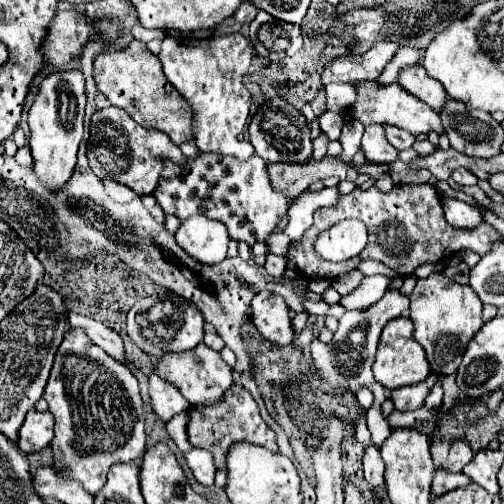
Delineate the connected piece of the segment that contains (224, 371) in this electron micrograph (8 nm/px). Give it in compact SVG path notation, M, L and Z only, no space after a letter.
M199 343L191 351L181 351L181 353L167 353L157 361L155 373L165 379L167 383L175 385L179 393L191 403L191 405L211 405L219 401L219 395L233 383L231 369L225 365L221 355L213 349L209 349L205 343Z

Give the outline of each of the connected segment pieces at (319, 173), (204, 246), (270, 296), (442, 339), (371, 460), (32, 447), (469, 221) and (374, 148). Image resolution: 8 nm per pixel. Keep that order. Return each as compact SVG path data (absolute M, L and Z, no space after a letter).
M325 157L323 161L311 161L307 167L299 167L297 163L271 163L267 165L271 187L275 191L281 191L289 199L295 199L301 195L313 181L319 181L323 177L335 175L339 179L345 179L345 169L339 167L339 159Z
M203 215L185 219L179 225L175 239L179 247L183 247L193 259L203 263L219 263L227 257L227 227Z
M261 291L251 301L251 323L257 331L277 345L289 345L295 337L289 307L281 295Z
M433 273L425 279L417 279L413 293L409 295L411 301L411 321L415 325L415 341L425 349L427 361L431 371L435 373L457 373L457 367L463 359L463 351L467 343L475 337L481 321L481 303L475 291L469 285L459 285L455 281L447 281L443 287L443 275Z
M369 445L363 451L363 473L365 479L371 487L381 487L383 485L383 471L385 471L385 463L379 455L379 449L375 445Z
M31 409L19 429L19 439L17 445L19 449L23 449L25 453L35 453L41 451L43 447L47 447L53 439L53 419L51 413L39 413L35 409Z
M443 197L441 205L443 205L445 221L453 227L475 227L475 223L483 221L481 213L473 205L459 201L455 197Z
M383 125L365 127L363 139L361 139L361 151L363 151L367 163L375 163L375 165L393 163L399 155L399 151L395 147L391 147L391 143L387 143Z

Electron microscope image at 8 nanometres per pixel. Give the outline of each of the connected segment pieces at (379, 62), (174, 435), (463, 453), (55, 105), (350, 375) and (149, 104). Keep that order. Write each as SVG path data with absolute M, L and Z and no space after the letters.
M381 41L371 51L363 55L345 55L327 63L321 75L323 87L329 83L359 83L359 81L375 81L389 59L399 49L393 41Z
M187 413L175 415L175 419L171 419L171 423L167 423L167 433L169 433L169 437L175 441L175 445L177 445L179 451L183 451L183 453L187 453L189 449L193 449L193 445L191 445L189 439L187 439L185 425L187 425Z
M455 441L451 445L451 451L449 451L449 457L447 457L447 463L443 465L445 469L449 471L461 471L471 459L473 459L475 453L471 453L471 447L467 441Z
M53 73L43 79L39 93L29 109L29 147L33 155L33 171L37 173L39 181L51 191L59 193L63 185L71 179L75 163L77 163L77 149L83 137L83 113L85 113L85 79L83 73Z
M389 289L375 307L369 307L363 311L345 311L345 315L339 319L339 329L333 333L331 343L321 343L319 339L313 339L313 343L311 343L311 359L313 359L313 367L319 373L319 377L327 385L331 385L335 389L343 389L353 395L363 387L371 389L377 383L373 379L371 365L375 361L379 335L381 335L383 327L387 325L387 321L401 317L403 311L407 311L407 309L409 309L407 297L401 295L397 289Z
M133 41L131 47L121 51L107 51L97 55L95 59L95 83L99 91L115 105L121 107L127 115L131 115L141 127L145 129L157 129L169 135L169 139L175 145L181 145L185 141L193 139L193 109L183 99L179 91L171 83L167 83L167 77L161 71L161 61L157 55L153 55L145 43Z

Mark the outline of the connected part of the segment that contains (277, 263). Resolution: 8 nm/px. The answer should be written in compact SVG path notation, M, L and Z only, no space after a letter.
M267 255L267 263L265 263L265 269L267 273L273 277L273 279L281 279L283 273L285 273L285 263L287 259L285 257L277 257L277 255Z

